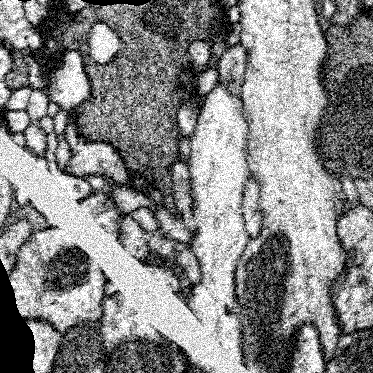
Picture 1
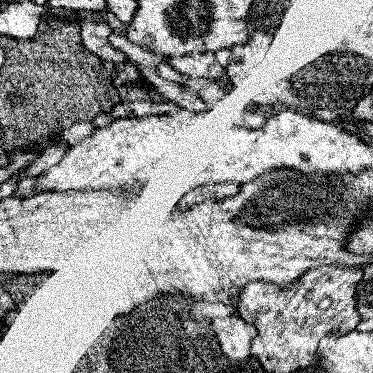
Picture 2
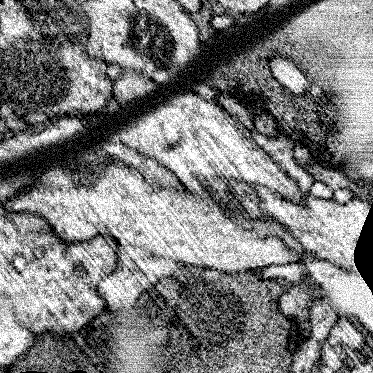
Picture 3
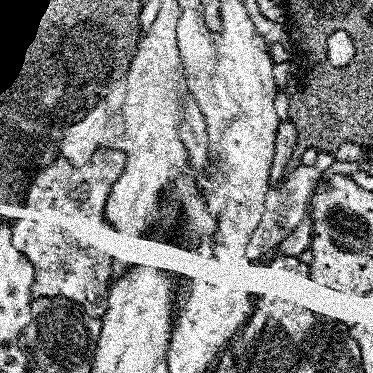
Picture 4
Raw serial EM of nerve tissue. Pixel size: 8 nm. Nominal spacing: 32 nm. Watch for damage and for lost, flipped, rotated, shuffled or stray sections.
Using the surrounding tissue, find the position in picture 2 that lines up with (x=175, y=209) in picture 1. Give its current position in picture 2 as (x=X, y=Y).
(x=168, y=101)

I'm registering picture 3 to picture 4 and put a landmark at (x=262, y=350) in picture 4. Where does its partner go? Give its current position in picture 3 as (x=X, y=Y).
(x=40, y=86)

